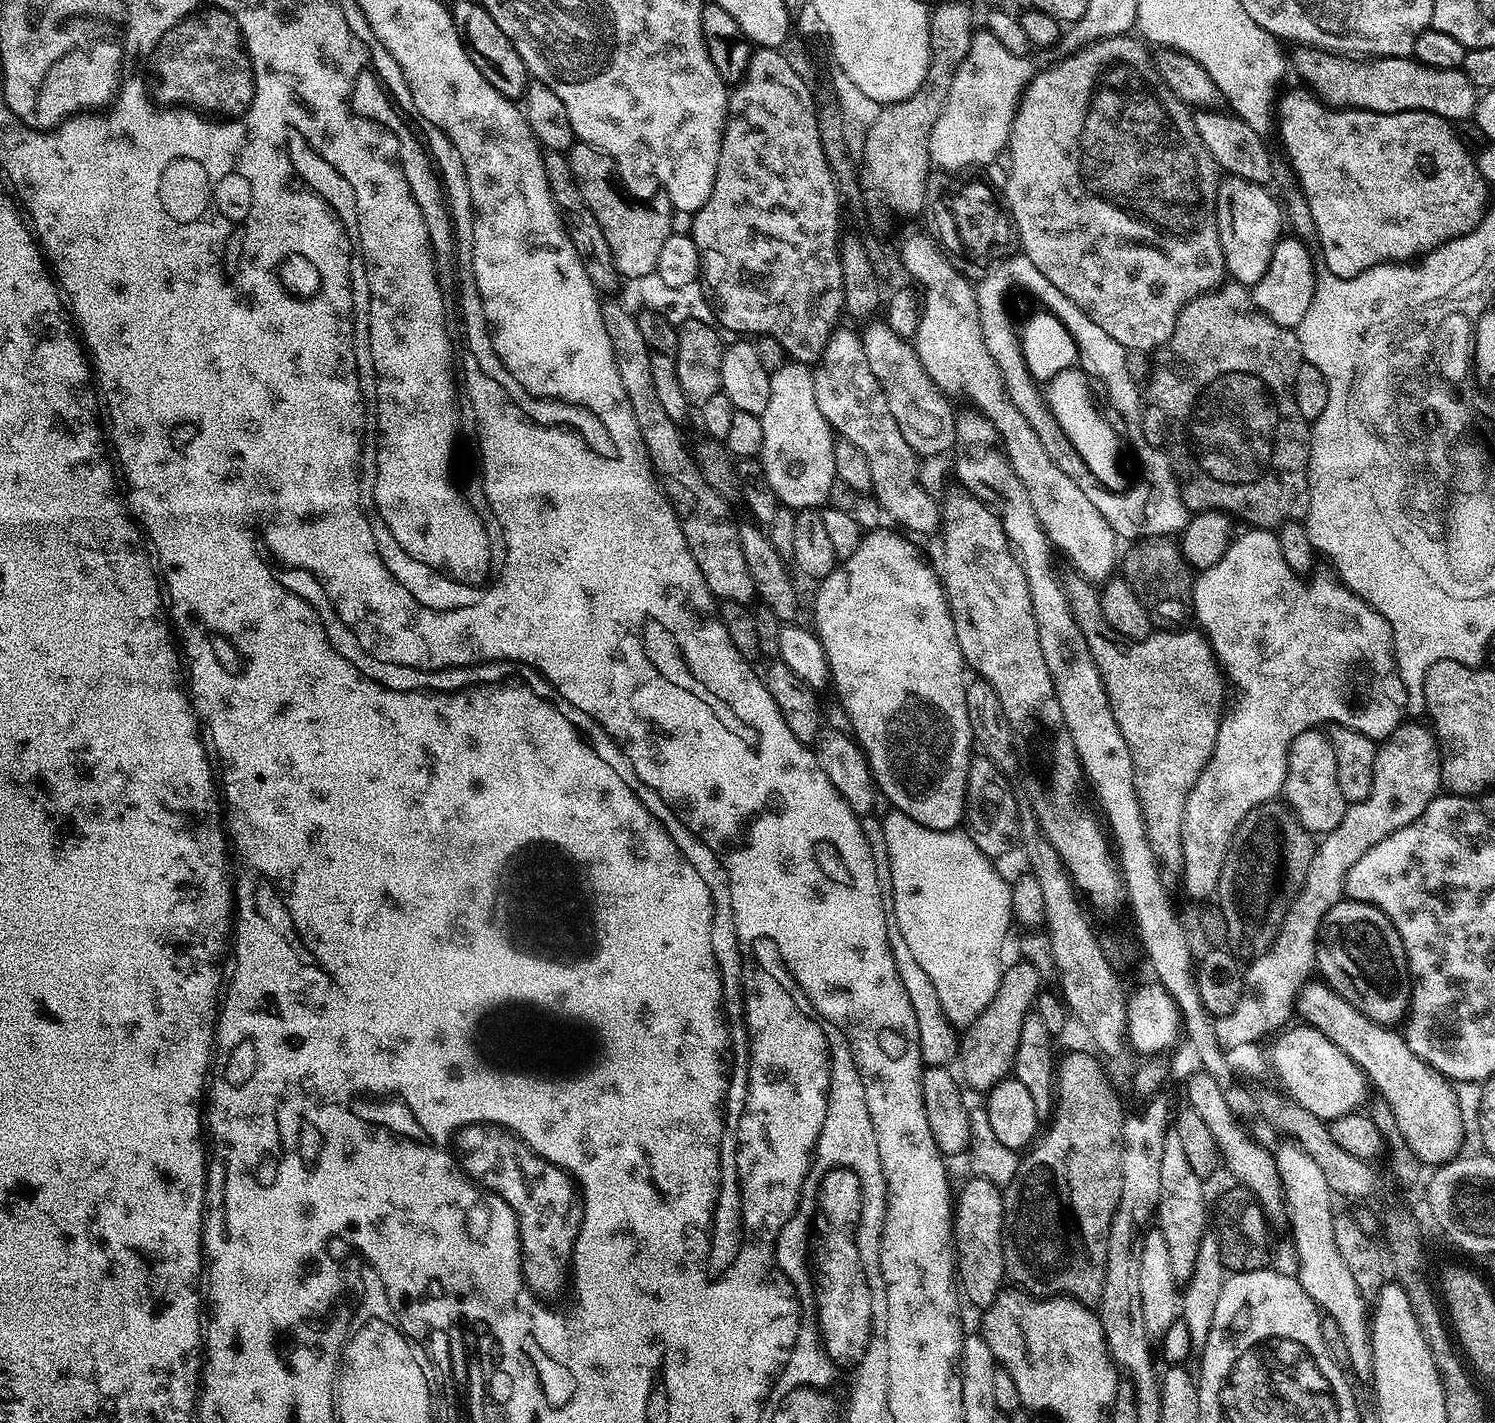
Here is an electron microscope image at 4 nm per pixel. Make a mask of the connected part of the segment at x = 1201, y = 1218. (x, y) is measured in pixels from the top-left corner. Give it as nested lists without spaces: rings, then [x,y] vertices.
[[[1175,1130],[1169,1131],[1163,1147],[1158,1230],[1166,1238],[1170,1249],[1170,1266],[1174,1269],[1177,1282],[1187,1282],[1194,1274],[1198,1250],[1206,1238],[1207,1232],[1204,1231],[1208,1228],[1208,1204],[1204,1201],[1204,1187],[1205,1181],[1200,1180],[1194,1170],[1190,1170],[1190,1162],[1186,1159],[1178,1134]]]

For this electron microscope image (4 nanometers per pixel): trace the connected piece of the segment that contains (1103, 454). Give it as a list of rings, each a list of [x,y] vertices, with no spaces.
[[[1077,367],[1068,368],[1049,381],[1046,399],[1052,413],[1066,431],[1071,444],[1079,452],[1101,485],[1114,491],[1123,491],[1128,484],[1120,468],[1120,442],[1111,424],[1098,412],[1090,394],[1090,383],[1087,373]]]

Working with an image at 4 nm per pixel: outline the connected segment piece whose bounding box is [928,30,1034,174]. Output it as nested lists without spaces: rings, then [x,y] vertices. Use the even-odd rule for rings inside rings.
[[[987,30],[977,31],[973,35],[967,58],[959,67],[959,73],[954,78],[946,106],[943,107],[943,112],[931,132],[928,153],[932,164],[935,167],[938,166],[939,171],[946,174],[963,173],[960,171],[966,168],[990,163],[999,151],[1001,153],[1007,147],[1016,107],[1034,75],[1034,67],[1032,68],[1029,62],[1027,57],[1010,54],[1010,50]]]

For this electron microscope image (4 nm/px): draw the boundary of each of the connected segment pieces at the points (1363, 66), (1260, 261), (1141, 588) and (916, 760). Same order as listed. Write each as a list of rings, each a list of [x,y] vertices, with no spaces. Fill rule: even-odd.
[[[1297,47],[1296,52],[1296,72],[1301,76],[1303,83],[1315,95],[1319,96],[1325,104],[1334,108],[1361,108],[1367,112],[1433,112],[1438,114],[1443,120],[1449,122],[1459,122],[1462,120],[1471,120],[1476,115],[1476,101],[1478,99],[1478,89],[1472,85],[1470,78],[1466,78],[1466,74],[1459,68],[1431,68],[1425,64],[1421,64],[1415,58],[1406,56],[1383,56],[1381,58],[1372,58],[1365,62],[1360,58],[1349,58],[1347,56],[1337,56],[1334,52],[1324,52],[1321,48]]]
[[[1225,175],[1216,195],[1216,221],[1218,238],[1222,242],[1224,267],[1235,283],[1245,286],[1256,284],[1262,274],[1266,274],[1274,246],[1282,239],[1282,208],[1278,200],[1276,205],[1275,198],[1268,191],[1263,184],[1255,184],[1241,176]]]
[[[1144,537],[1127,548],[1129,550],[1125,556],[1123,553],[1120,562],[1120,572],[1149,615],[1168,622],[1182,622],[1187,616],[1189,619],[1194,574],[1179,547],[1167,537]]]
[[[887,527],[878,529],[877,532],[865,532],[858,550],[850,554],[850,558],[839,561],[836,569],[827,578],[819,581],[816,592],[816,624],[814,631],[822,642],[822,650],[826,650],[828,659],[828,670],[830,673],[830,684],[840,695],[840,704],[852,723],[851,735],[857,744],[864,749],[864,757],[872,767],[872,778],[876,782],[879,795],[889,800],[895,811],[914,818],[922,826],[930,830],[942,830],[951,832],[961,827],[964,820],[964,799],[966,798],[966,778],[968,767],[974,759],[974,741],[972,738],[972,727],[970,726],[970,714],[966,710],[966,665],[964,655],[958,646],[958,634],[954,626],[952,608],[948,604],[948,597],[944,594],[944,585],[941,577],[936,576],[928,569],[926,561],[920,557],[920,552],[907,540],[907,535],[899,531],[888,532]]]

